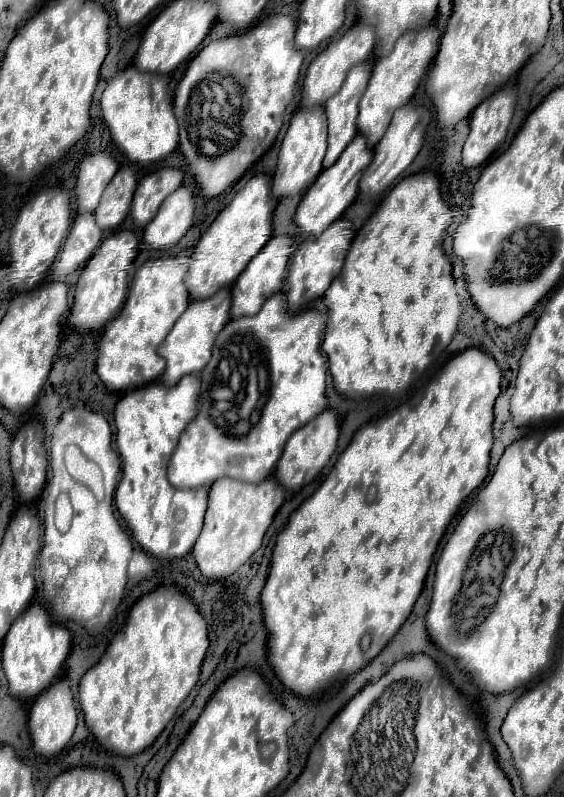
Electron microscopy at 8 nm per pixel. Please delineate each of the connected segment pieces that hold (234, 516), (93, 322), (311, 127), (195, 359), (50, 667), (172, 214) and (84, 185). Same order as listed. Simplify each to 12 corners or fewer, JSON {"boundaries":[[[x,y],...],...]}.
{"boundaries":[[[274,477],[214,481],[192,549],[224,579],[260,549],[282,503]],[[138,237],[102,241],[76,283],[70,325],[102,329],[128,293]],[[324,109],[294,113],[272,195],[304,193],[322,171]],[[230,289],[192,301],[158,349],[162,381],[200,373],[230,321]],[[34,603],[2,641],[10,695],[36,699],[64,669],[70,631]],[[176,189],[144,229],[148,249],[170,249],[190,229],[194,191]],[[98,151],[78,169],[78,213],[92,213],[118,171],[116,159]]]}

